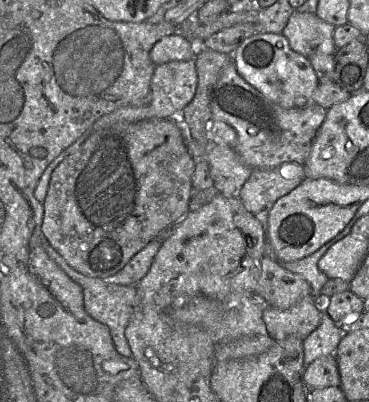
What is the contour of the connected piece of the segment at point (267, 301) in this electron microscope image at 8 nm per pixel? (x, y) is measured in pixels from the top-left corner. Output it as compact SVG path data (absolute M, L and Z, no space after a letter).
M262 257L255 296L265 305L286 310L310 294L311 286L302 276L285 269L277 259Z

